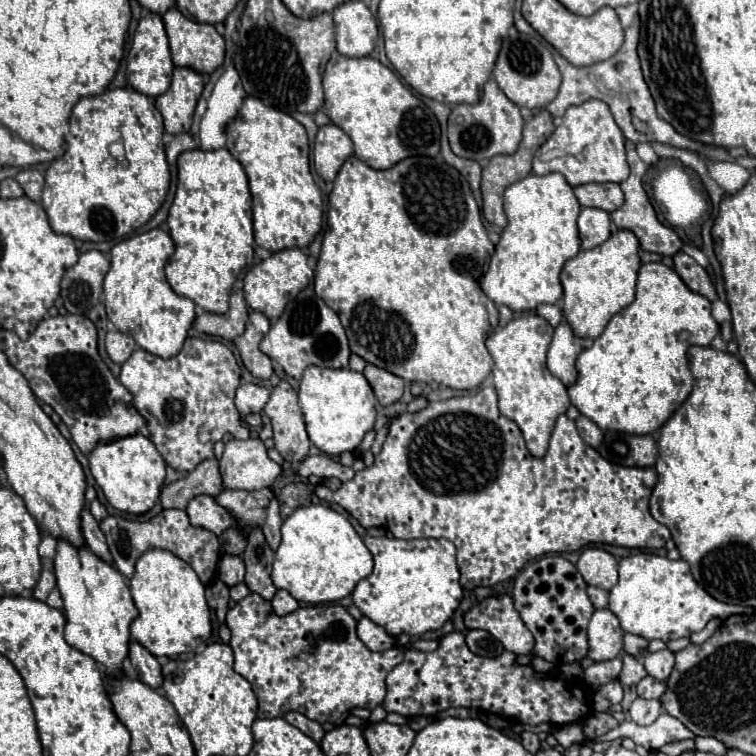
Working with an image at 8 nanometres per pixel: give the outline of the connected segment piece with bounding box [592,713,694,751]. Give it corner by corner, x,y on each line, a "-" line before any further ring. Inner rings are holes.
662,713
652,725
640,727
634,721
624,721
618,727
610,729
606,735
594,737
592,743
598,741
616,741
616,739
632,739
636,745
642,745
648,751
656,751
666,743
674,743
674,741
682,741
682,739
694,739
694,733
688,731
678,719
674,719
668,713

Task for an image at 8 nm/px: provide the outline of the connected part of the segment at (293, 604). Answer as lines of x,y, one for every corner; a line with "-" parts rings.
280,589
274,595
274,599
272,599
272,607
274,607
276,615
288,615
288,613
292,613
292,611
298,609
298,601
288,591

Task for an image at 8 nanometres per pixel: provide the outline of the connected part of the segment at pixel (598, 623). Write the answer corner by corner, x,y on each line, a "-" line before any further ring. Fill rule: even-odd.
596,609
588,623
588,659
608,661
622,653
622,627
610,609

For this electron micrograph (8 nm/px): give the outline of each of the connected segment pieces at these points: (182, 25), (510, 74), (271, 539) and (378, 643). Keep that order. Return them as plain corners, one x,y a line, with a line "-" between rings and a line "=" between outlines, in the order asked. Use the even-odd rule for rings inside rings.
176,7
166,11
166,15
162,19
166,25
168,39
170,39
170,51
172,51
174,65
194,69
196,73
212,73
224,63
224,55
226,55
224,37
214,29
214,25
192,21
192,19
184,17
=
514,33
504,39
494,67
494,79
512,103
528,109
546,107
558,95
558,87
562,81
548,45
542,39
534,39
524,33
=
272,499
270,505
268,505
266,523
262,527
264,537
266,537
266,541
272,549
278,549
278,545
280,545
280,527
282,527
282,517
280,517
280,511
278,511
278,501
=
362,617
356,625
356,633
360,641
370,649
370,651
386,651
394,647
394,637
390,637
380,625
370,621
368,617

